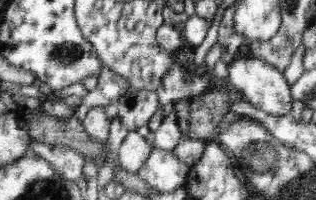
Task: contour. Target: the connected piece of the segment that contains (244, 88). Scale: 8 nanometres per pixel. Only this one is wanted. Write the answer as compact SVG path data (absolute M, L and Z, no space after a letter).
M240 57L227 65L228 76L226 82L229 87L240 91L248 102L257 109L266 111L270 115L289 117L292 109L291 81L288 81L283 72L278 71L266 61L258 57Z

